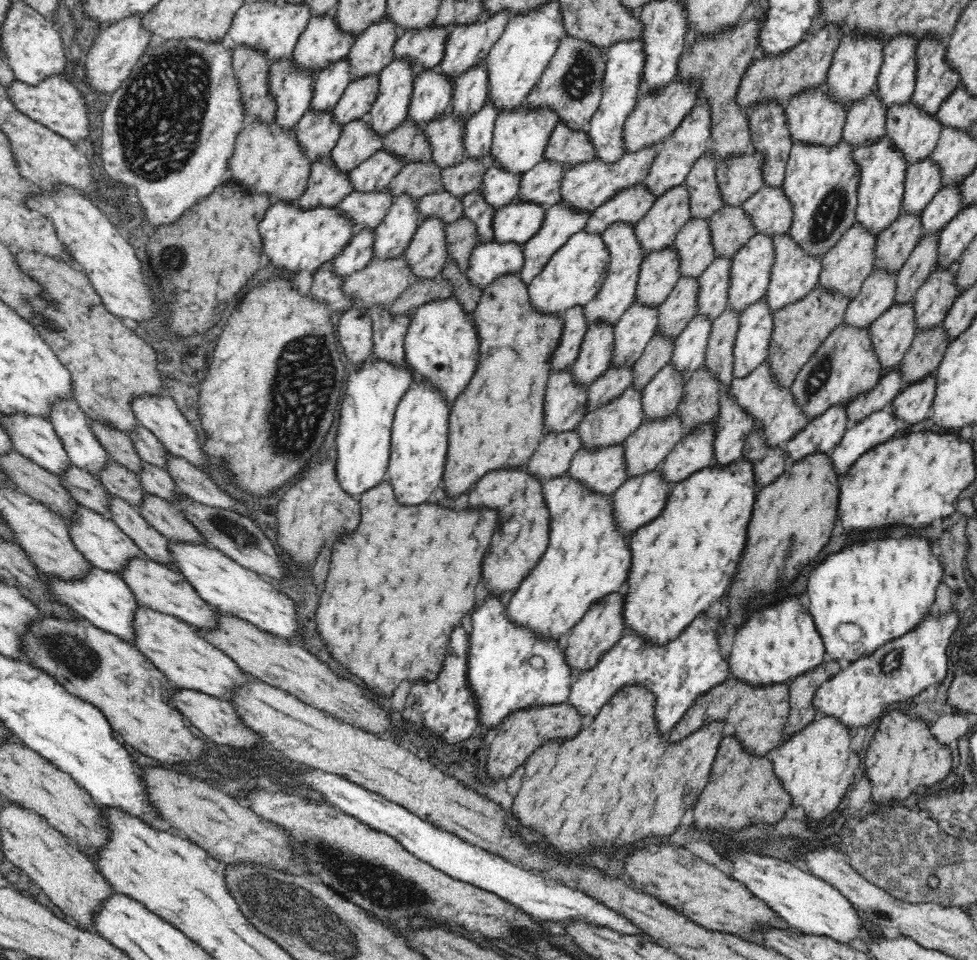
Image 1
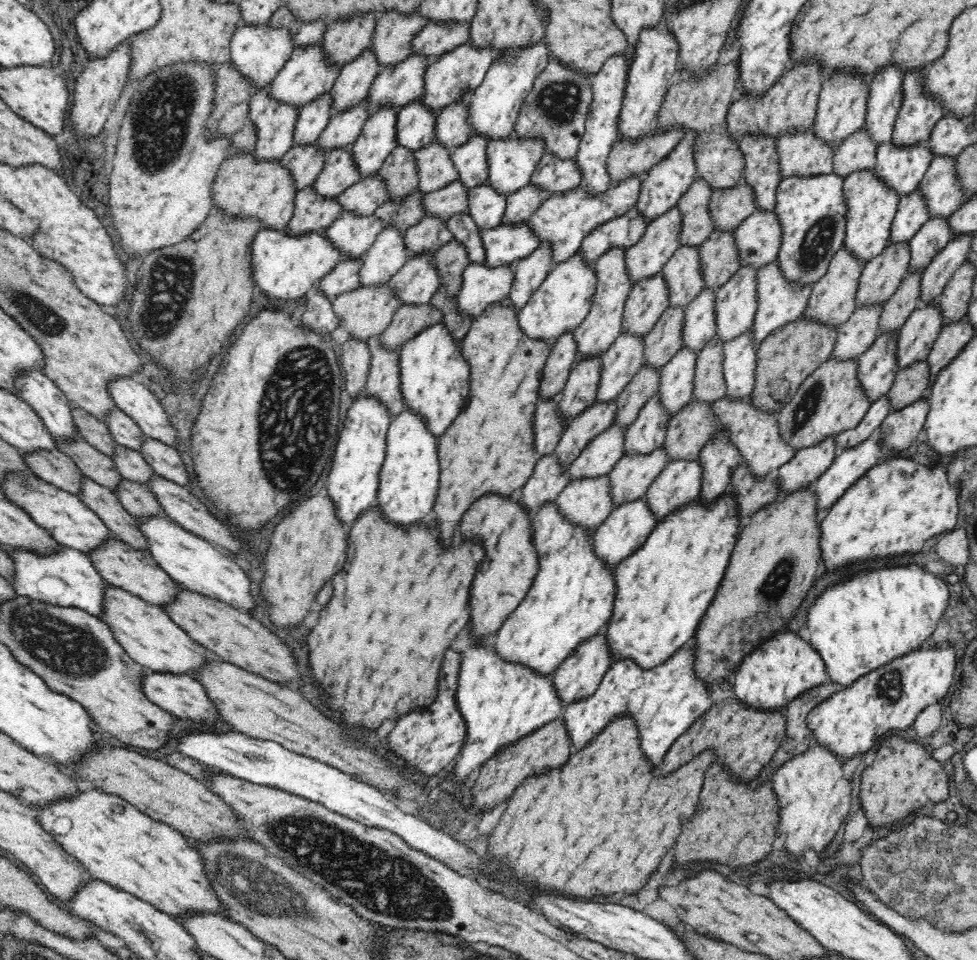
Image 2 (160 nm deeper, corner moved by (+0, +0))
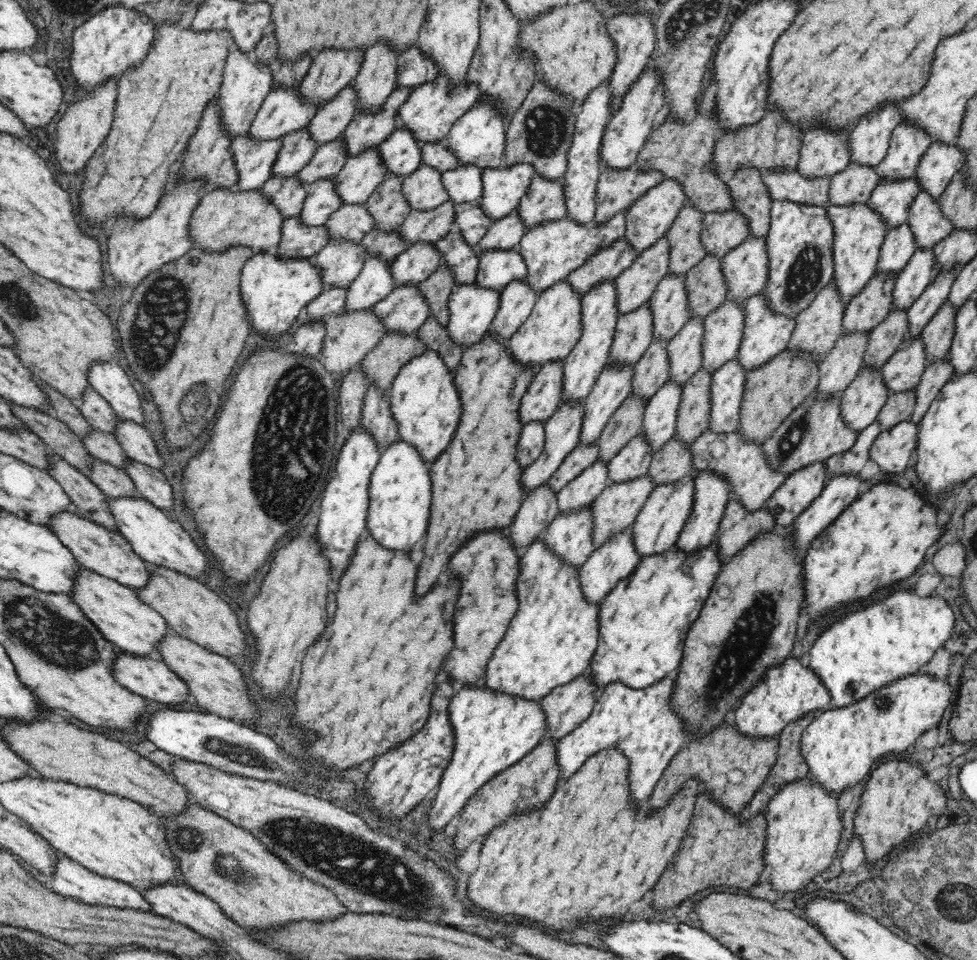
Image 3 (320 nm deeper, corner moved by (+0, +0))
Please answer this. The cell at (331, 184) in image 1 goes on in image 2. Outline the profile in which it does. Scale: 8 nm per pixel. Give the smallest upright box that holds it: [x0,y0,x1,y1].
[284,187,342,237]

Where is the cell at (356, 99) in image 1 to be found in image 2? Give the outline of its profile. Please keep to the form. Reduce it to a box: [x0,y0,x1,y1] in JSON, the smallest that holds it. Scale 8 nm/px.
[316,99,369,155]

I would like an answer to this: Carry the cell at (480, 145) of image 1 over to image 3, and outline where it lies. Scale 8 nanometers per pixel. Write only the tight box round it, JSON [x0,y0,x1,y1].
[442,166,483,205]

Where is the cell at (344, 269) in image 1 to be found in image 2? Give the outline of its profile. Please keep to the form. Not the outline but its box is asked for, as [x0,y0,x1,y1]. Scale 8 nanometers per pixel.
[318,259,361,300]

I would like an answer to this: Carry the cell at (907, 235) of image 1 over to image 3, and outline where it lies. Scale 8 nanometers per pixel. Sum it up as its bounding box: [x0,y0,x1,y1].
[840,275,894,337]

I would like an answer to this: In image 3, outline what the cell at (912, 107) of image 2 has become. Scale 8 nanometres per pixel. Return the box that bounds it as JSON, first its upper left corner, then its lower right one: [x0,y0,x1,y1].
[875,123,930,185]

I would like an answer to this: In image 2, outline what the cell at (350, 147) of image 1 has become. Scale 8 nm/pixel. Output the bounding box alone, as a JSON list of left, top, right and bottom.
[312,148,361,199]

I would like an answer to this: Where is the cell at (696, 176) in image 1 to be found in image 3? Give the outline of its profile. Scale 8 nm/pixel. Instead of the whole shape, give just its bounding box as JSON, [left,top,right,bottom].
[666,203,706,277]

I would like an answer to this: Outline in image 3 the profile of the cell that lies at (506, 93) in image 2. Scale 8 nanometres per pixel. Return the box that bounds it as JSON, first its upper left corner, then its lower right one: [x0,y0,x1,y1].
[446,102,507,172]

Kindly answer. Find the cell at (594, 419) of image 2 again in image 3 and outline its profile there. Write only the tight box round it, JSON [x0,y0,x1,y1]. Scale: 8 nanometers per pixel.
[548,443,597,496]

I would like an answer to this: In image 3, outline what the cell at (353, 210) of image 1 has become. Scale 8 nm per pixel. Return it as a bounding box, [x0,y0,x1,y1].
[314,241,366,289]

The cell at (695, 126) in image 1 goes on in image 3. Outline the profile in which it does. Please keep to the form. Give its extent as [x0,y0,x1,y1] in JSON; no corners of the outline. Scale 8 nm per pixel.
[624,180,686,256]

